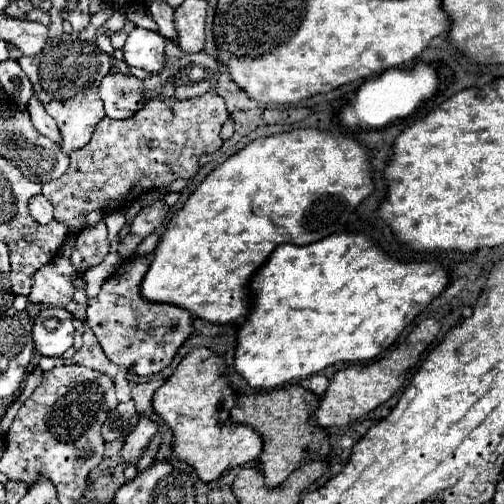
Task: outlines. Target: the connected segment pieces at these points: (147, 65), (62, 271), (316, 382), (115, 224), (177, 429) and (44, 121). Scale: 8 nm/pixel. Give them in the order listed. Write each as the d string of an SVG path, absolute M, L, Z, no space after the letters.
M133 27L133 31L129 31L127 35L123 55L127 65L141 67L149 73L157 73L163 69L163 63L165 63L163 39L155 31Z
M57 257L55 263L43 265L33 277L33 287L29 293L29 303L43 303L47 307L65 307L75 293L71 279L79 273L69 259Z
M313 375L313 377L309 377L309 379L303 379L301 385L307 387L307 391L315 393L315 395L321 399L323 393L325 393L325 389L327 389L327 385L329 385L329 379L327 379L325 375Z
M115 210L106 214L104 221L108 228L108 240L113 241L124 226L126 219L121 210Z
M205 347L189 351L151 399L155 415L173 431L173 455L193 467L205 483L217 481L229 469L255 461L263 449L261 437L251 427L229 421L233 403L233 389L223 379L223 363Z
M35 93L29 99L29 115L31 115L31 121L33 121L33 125L39 133L43 133L45 137L49 137L55 143L61 141L61 135L59 135L59 129L57 129L55 121L43 109L43 103L39 103L39 97L35 97Z

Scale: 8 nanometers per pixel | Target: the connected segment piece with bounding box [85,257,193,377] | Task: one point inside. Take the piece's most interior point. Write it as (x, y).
(143, 337)

